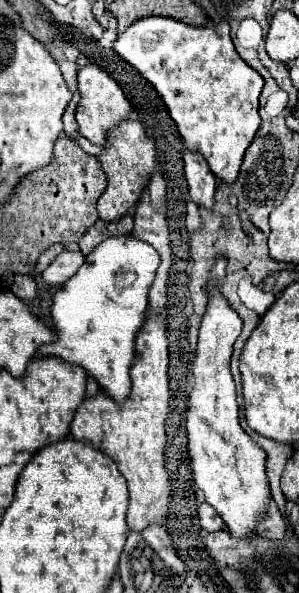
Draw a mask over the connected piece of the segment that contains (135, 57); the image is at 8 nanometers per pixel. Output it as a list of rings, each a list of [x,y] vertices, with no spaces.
[[[150,16],[134,22],[126,32],[118,34],[118,40],[114,42],[114,50],[130,66],[134,66],[162,96],[172,120],[178,126],[180,136],[184,138],[184,146],[190,152],[204,156],[214,176],[218,176],[218,180],[232,184],[240,172],[244,152],[254,140],[254,134],[260,126],[258,96],[262,92],[264,80],[254,68],[250,68],[238,56],[230,38],[228,22],[220,22],[212,28],[196,28],[182,24],[174,18]]]

